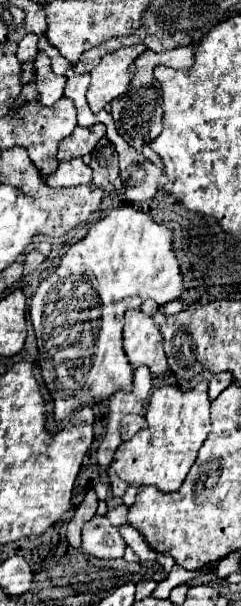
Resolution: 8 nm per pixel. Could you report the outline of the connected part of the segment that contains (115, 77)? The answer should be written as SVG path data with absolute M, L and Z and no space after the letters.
M144 44L120 48L112 54L106 54L100 64L90 72L92 80L88 86L88 104L94 114L104 110L114 98L124 94L130 84L130 64L146 50Z

